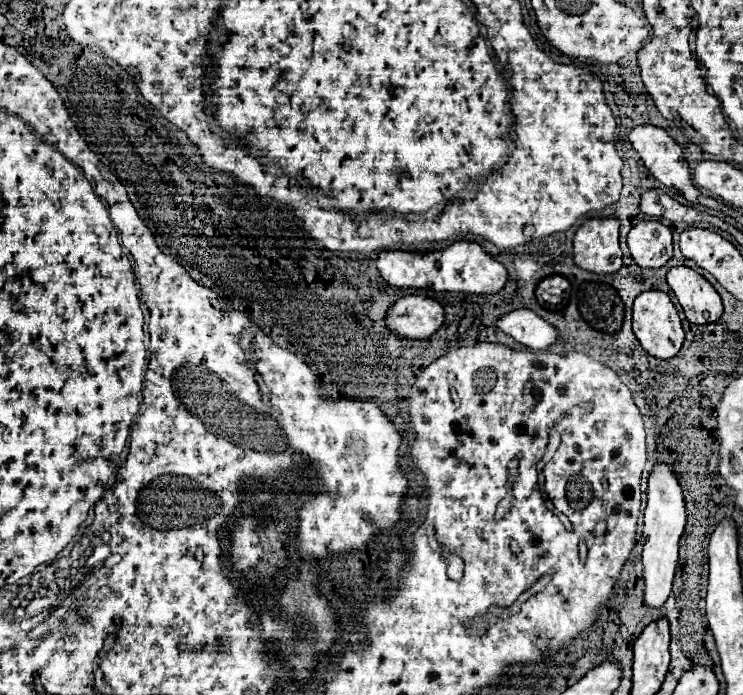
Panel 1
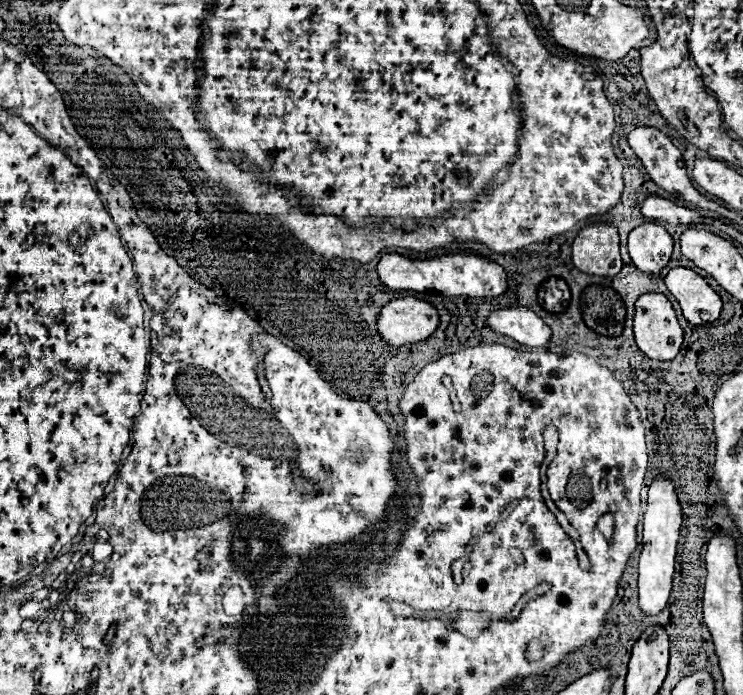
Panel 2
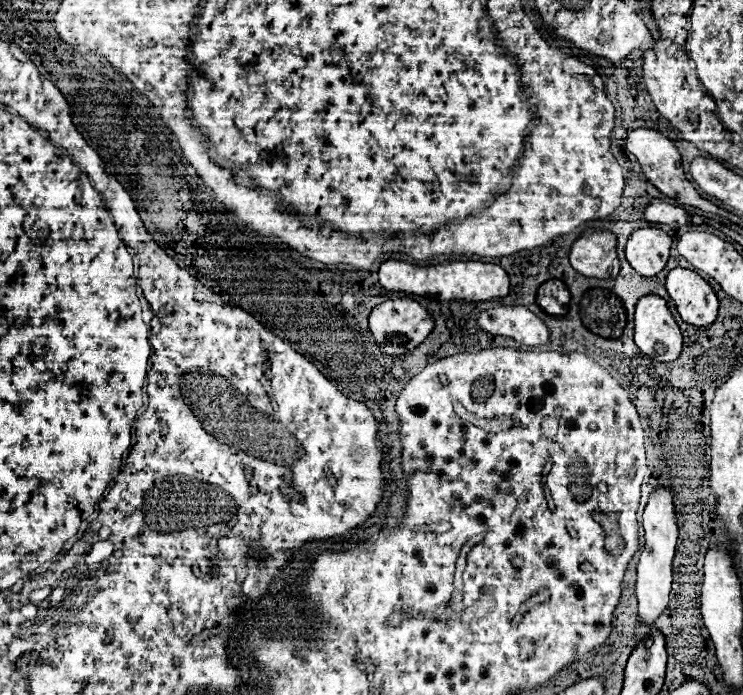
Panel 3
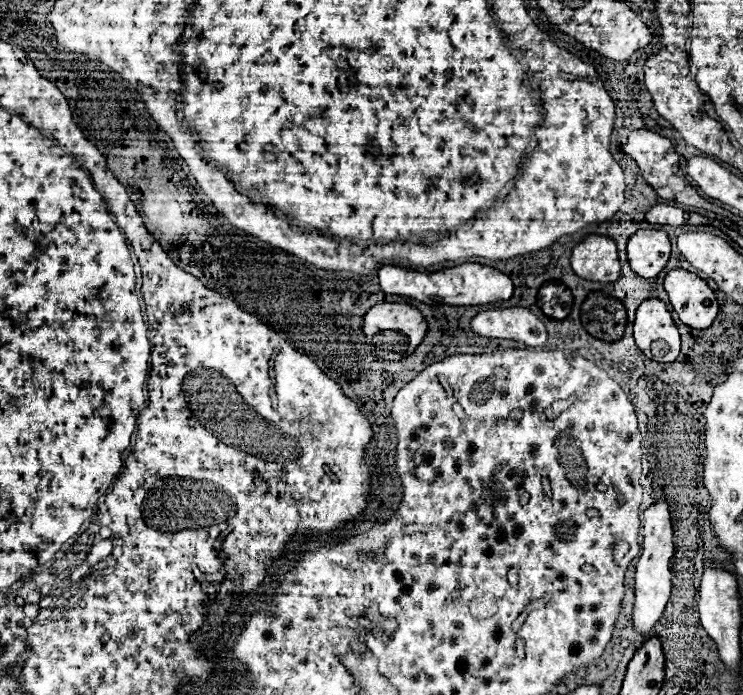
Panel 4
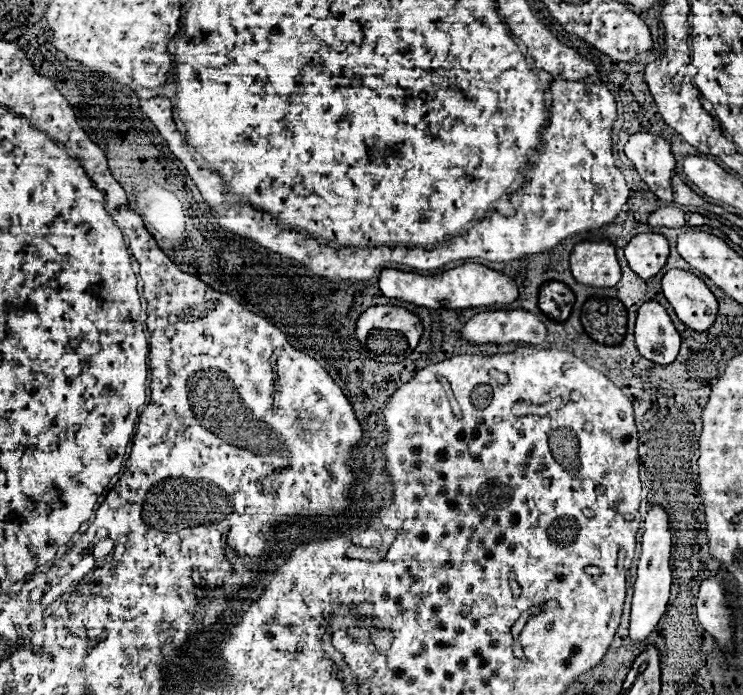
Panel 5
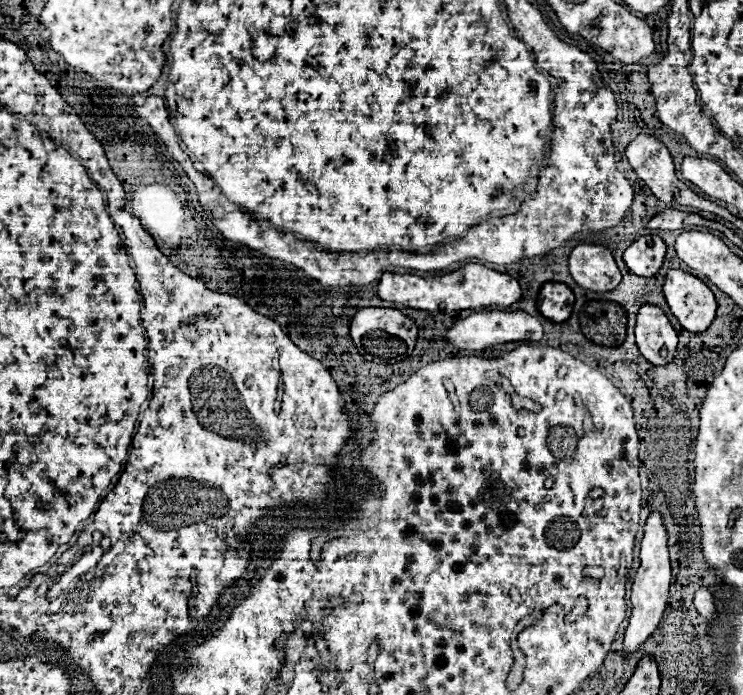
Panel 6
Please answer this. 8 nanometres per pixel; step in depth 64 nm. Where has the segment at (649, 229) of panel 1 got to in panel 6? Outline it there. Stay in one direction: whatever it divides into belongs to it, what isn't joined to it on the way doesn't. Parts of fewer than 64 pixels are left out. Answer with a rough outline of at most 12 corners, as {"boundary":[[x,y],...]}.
{"boundary":[[640,236],[624,252],[634,274],[650,278],[660,270],[666,244]]}

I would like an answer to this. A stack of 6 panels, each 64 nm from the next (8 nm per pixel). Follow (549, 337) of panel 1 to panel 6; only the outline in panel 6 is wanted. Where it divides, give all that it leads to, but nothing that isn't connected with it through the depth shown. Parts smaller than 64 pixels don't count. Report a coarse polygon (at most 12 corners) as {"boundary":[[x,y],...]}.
{"boundary":[[476,312],[444,332],[474,352],[536,342],[542,324],[526,312]]}

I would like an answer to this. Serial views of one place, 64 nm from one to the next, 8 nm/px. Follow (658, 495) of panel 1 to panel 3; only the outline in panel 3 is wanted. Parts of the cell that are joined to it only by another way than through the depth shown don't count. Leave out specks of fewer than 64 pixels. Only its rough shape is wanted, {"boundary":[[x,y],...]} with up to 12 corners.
{"boundary":[[658,488],[642,514],[638,618],[668,606],[678,538],[674,504]]}

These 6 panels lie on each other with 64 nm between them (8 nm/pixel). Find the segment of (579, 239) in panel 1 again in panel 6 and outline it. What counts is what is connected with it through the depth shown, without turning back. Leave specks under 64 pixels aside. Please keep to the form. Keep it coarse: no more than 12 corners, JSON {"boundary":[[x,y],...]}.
{"boundary":[[580,244],[570,276],[590,292],[622,280],[610,248]]}

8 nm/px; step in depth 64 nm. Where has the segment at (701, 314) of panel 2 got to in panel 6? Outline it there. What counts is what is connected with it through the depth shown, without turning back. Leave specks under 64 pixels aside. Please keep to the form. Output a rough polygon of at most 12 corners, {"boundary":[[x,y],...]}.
{"boundary":[[670,270],[664,296],[684,330],[704,332],[716,318],[712,290]]}

